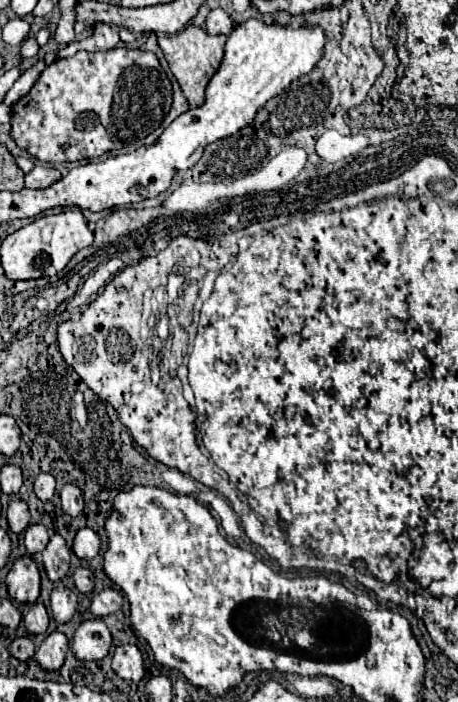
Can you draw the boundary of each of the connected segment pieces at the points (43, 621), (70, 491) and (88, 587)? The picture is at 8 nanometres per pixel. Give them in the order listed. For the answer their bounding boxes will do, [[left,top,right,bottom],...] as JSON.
[[23,603,49,635],[61,483,83,517],[73,567,93,593]]

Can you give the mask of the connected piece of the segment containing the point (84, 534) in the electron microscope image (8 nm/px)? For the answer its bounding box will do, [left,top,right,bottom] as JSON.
[73,527,101,559]

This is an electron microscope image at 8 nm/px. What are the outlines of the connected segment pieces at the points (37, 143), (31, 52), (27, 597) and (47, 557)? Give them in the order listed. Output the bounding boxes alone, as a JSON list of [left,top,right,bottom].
[[11,47,173,163],[21,37,39,59],[7,555,39,603],[43,533,71,581]]

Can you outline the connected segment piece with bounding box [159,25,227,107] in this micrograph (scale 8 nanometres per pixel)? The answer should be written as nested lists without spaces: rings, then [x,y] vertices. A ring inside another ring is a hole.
[[[189,25],[181,33],[175,33],[173,37],[161,37],[159,47],[165,53],[165,59],[177,77],[187,101],[191,107],[199,107],[205,103],[205,89],[211,81],[211,77],[217,73],[217,69],[223,63],[223,53],[225,53],[225,35],[209,35],[207,29]]]

